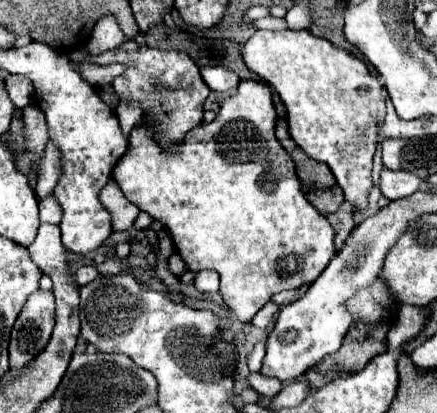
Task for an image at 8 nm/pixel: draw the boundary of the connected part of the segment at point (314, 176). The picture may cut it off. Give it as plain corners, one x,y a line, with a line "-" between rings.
282,118
276,124
276,138
282,144
282,148
290,154
290,158
294,160
296,174
302,184
302,192
310,200
310,204
322,214
330,214
330,212
338,210
338,206
342,204
344,198
342,198
342,190
338,188
330,168
322,162
308,158
292,142
292,138
288,136
288,124

